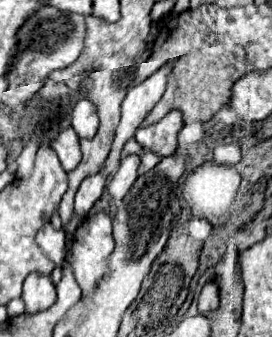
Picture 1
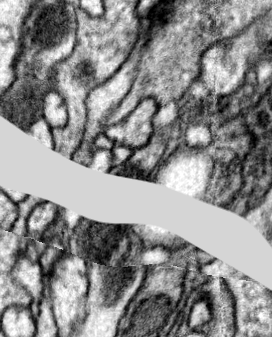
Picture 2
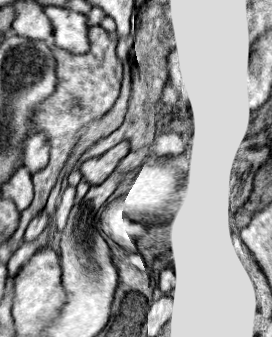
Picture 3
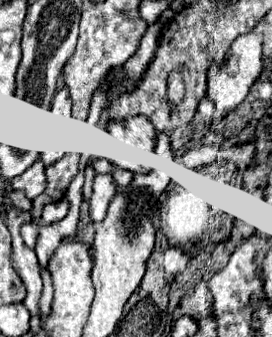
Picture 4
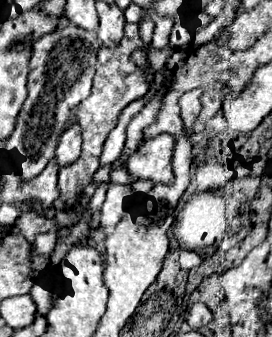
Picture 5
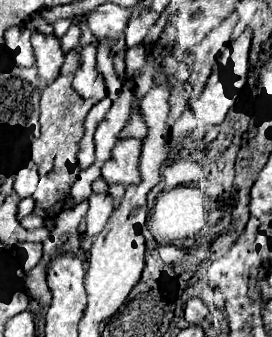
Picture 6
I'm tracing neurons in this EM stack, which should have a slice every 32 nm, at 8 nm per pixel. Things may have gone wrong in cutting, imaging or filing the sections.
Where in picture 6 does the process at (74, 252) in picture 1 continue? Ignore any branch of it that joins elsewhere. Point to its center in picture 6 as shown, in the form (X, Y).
(68, 297)

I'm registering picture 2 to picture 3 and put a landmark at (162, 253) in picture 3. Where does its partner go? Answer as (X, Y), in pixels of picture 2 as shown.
(201, 285)

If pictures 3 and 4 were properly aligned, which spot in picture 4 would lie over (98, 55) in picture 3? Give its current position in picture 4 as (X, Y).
(115, 5)

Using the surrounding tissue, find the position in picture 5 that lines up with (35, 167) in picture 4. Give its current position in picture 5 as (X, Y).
(49, 169)

